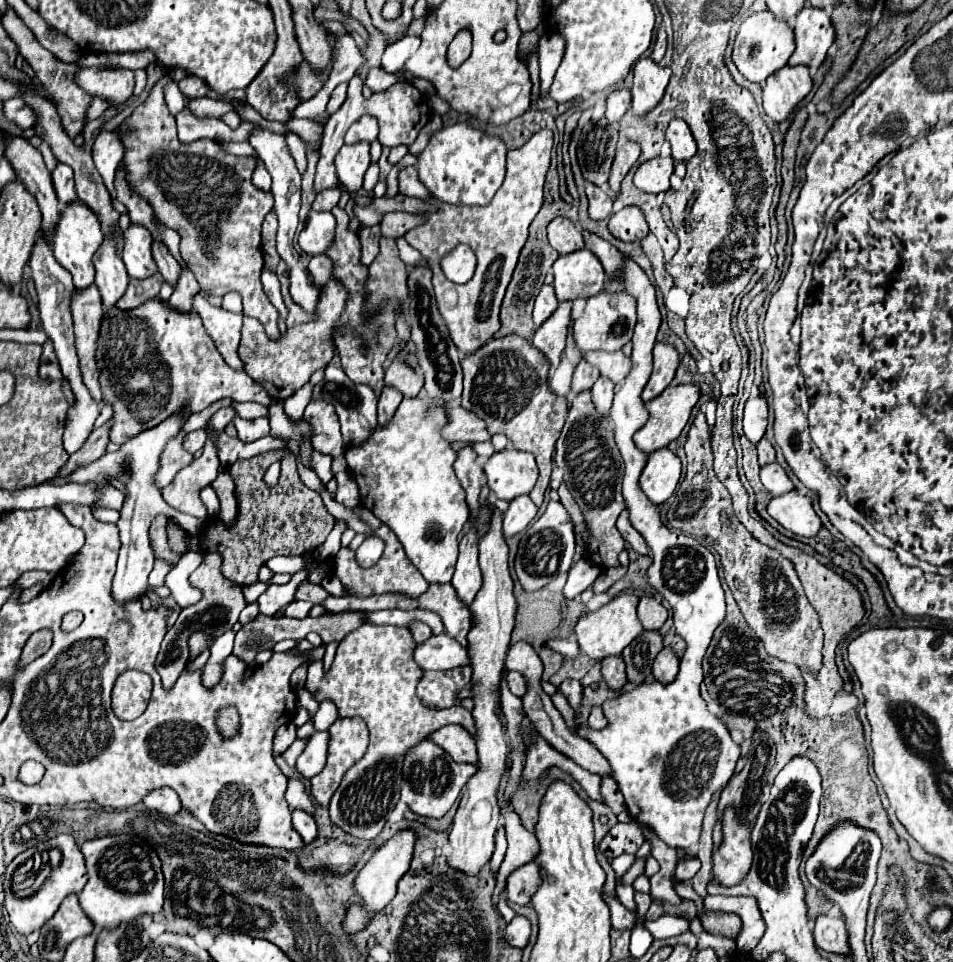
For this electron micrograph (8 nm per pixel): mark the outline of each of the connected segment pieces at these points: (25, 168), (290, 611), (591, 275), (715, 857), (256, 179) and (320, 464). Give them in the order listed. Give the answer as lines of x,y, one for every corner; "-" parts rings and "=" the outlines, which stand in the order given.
11,136
7,140
7,158
13,164
17,178
37,198
42,213
41,234
51,240
51,232
55,232
55,220
59,220
61,206
55,196
51,174
43,164
43,158
39,158
39,150
35,150
27,140
=
293,601
286,609
285,616
303,619
308,616
309,611
314,605
311,602
=
577,250
565,256
559,256
553,264
555,270
555,294
557,300
575,300
589,298
603,290
605,270
599,258
589,250
=
727,810
723,832
723,844
714,849
712,855
712,877
719,880
721,886
733,886
741,882
751,868
751,830
735,820
735,812
=
257,158
257,170
255,170
255,174
253,174
253,184
255,184
259,190
263,190
263,192
269,192
269,188
271,188
271,176
269,176
269,172
265,170
265,166
261,164
259,158
=
313,452
313,466
315,466
315,472
319,476
319,480
323,484
327,484
331,478
333,478
333,470
331,470
331,456
323,456
319,452

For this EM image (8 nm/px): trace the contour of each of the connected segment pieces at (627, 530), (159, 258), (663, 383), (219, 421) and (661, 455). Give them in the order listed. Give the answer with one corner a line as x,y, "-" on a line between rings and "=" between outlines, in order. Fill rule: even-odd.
623,510
623,514
619,516
617,528
619,528
621,536
629,542
629,546
631,546
637,554
641,554
641,556
647,556
647,554
649,554
649,548
647,548
647,544
645,544
645,538
631,526
631,522
629,522
629,518
627,518
627,510
=
153,242
153,258
155,258
165,282
169,282
175,288
177,280
181,276
181,266
177,264
177,260
167,252
167,248
161,242
=
657,342
655,348
653,348
653,358
655,358
655,368
653,368
651,380
647,382
647,386
643,390
645,402
659,396
671,384
677,368
679,368
679,352
671,344
=
219,408
219,410
211,416
211,428
213,428
213,430
223,430
233,418
235,418
235,410
233,410
233,408
=
655,450
649,454
649,462
641,474
641,490
653,504
663,504
677,488
681,476
681,462
669,450

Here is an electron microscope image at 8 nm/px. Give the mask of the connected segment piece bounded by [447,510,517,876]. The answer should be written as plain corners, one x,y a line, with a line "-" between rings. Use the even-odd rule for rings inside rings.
495,510
491,520
491,530
479,542
479,564
483,572
483,586
477,592
473,604
469,606
473,612
473,628
467,636
469,640
469,658
473,666
473,692
475,692
475,710
473,718
477,724
477,752
479,752
479,770
469,780
467,790
459,802
453,826
449,830
449,846
451,854
447,856
447,864
457,868
459,872
467,872
469,876
477,876
479,870
491,860
495,848
495,830
499,822
499,806
497,806
497,788
505,772
505,728
497,718
495,708
499,704
499,680
505,668
505,652
509,648
509,638
515,624
515,596
513,596
513,580
507,564
507,544
501,532
501,514

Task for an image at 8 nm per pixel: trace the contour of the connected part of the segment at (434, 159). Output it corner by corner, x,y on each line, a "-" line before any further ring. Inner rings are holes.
467,122
443,126
431,138
425,150
417,156
419,182
429,194
447,204
489,204
505,178
507,146
501,138
473,128

